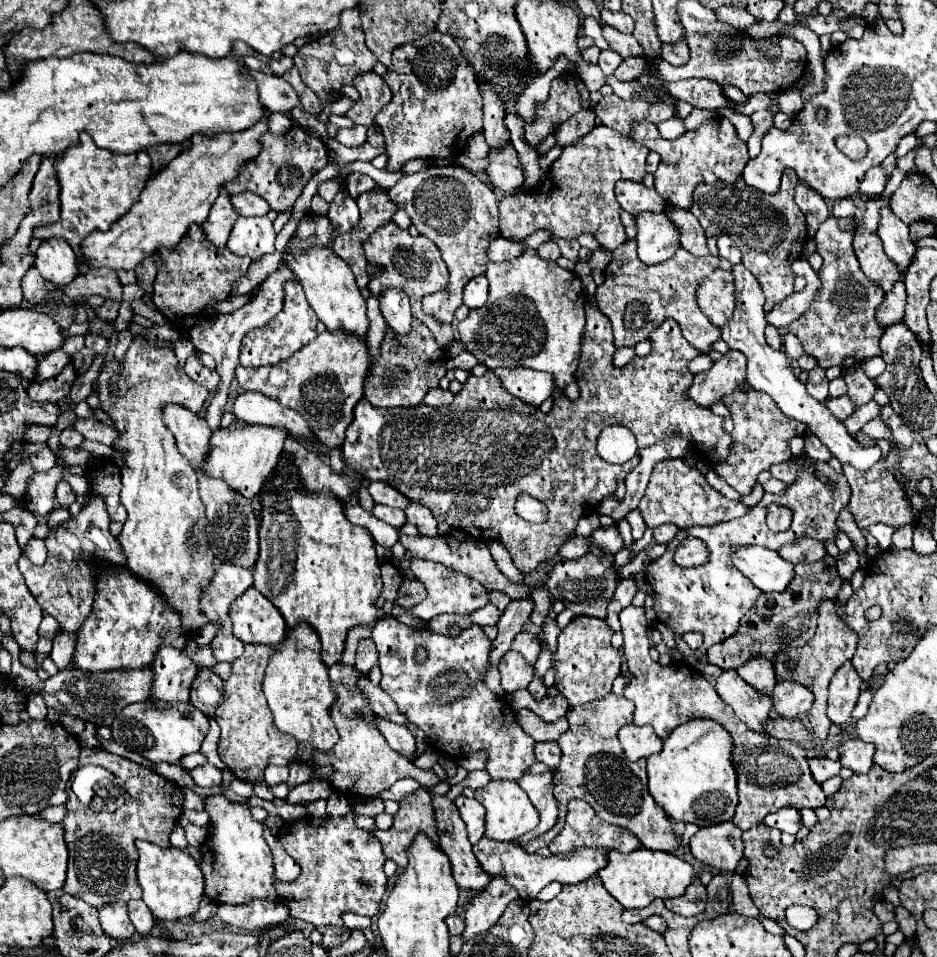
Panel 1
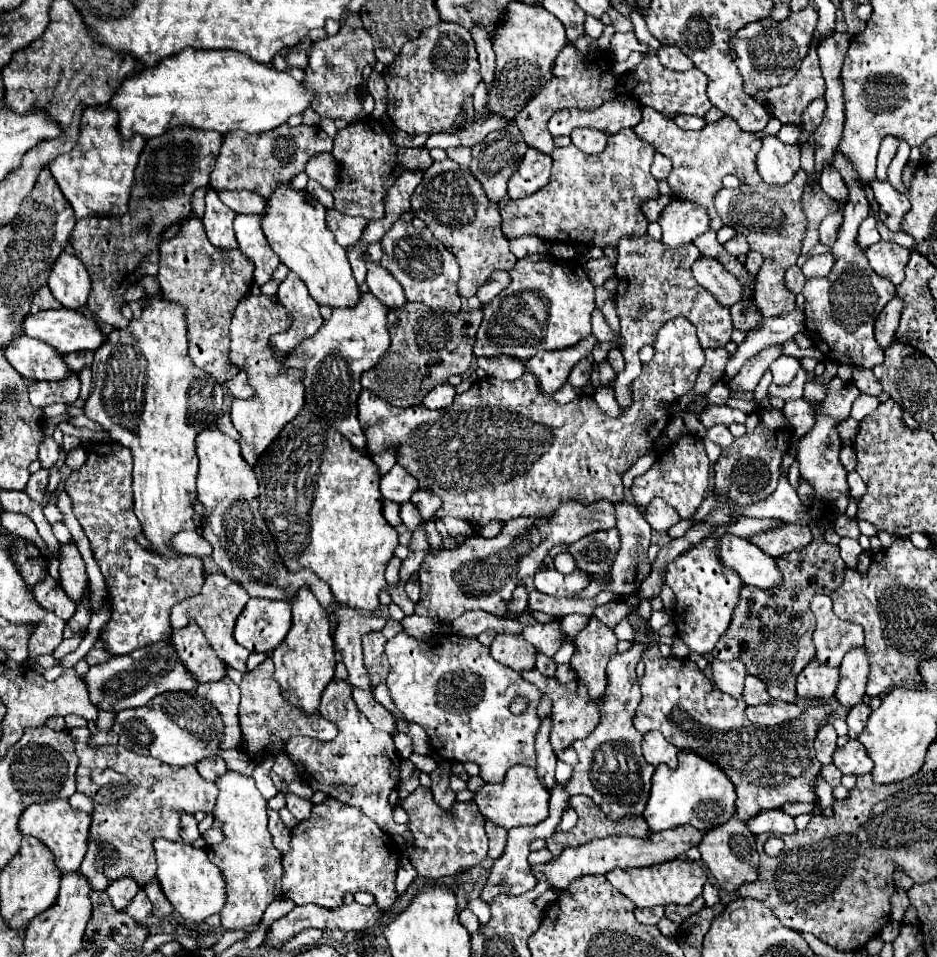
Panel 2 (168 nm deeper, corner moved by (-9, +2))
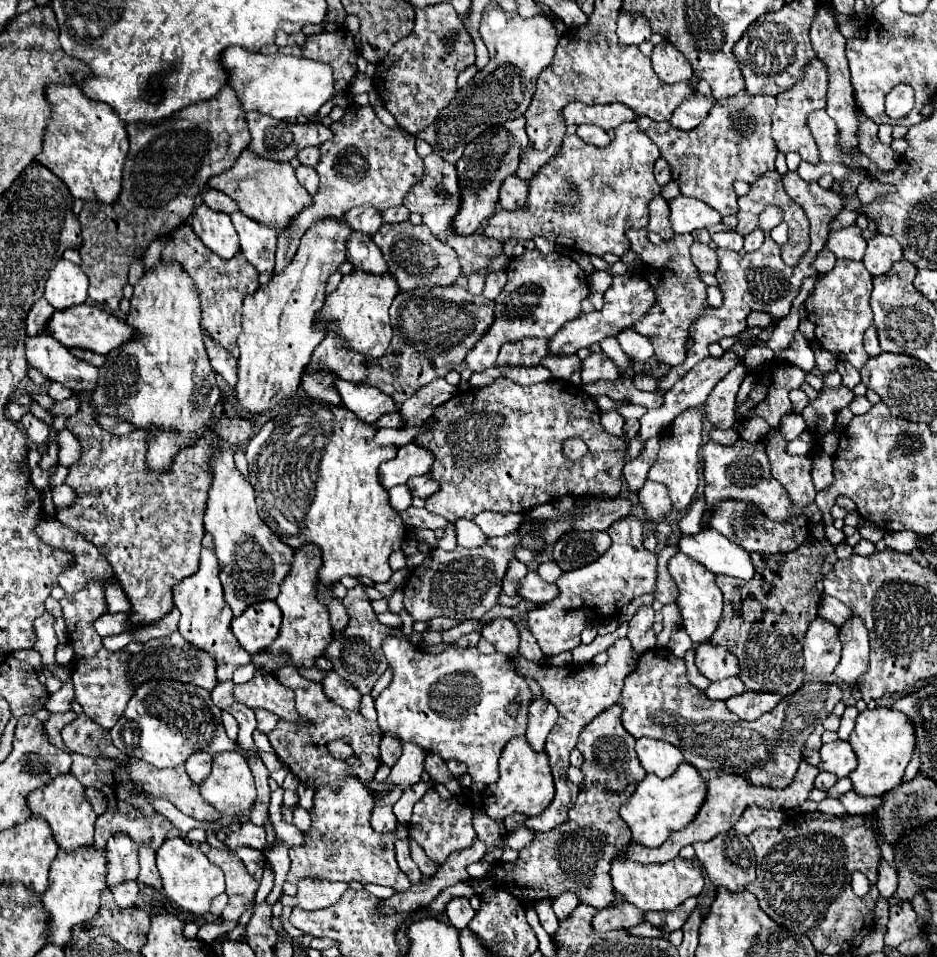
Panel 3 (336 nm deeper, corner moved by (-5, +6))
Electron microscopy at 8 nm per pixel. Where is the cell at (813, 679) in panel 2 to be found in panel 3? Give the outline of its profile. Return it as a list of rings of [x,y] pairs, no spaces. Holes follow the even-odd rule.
[[[818,617],[810,621],[804,635],[804,659],[808,675],[832,675],[840,661],[842,643],[838,639],[838,627]]]

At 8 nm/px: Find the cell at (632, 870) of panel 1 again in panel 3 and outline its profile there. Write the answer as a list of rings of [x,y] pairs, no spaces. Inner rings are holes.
[[[680,857],[660,865],[642,865],[638,861],[614,859],[610,875],[614,889],[624,895],[628,903],[636,905],[642,911],[674,911],[688,897],[698,897],[704,887],[704,875],[700,865],[696,861],[682,861]]]

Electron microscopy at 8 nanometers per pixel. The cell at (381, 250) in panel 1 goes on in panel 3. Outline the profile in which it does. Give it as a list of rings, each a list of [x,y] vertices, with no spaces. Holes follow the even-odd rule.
[[[410,221],[398,225],[382,225],[372,239],[384,253],[388,271],[396,277],[400,291],[412,291],[416,287],[450,285],[460,275],[460,263],[456,253],[450,249],[450,245],[436,239],[426,225],[412,225]]]

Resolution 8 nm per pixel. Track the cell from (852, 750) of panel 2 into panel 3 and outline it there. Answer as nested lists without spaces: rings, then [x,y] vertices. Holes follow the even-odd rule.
[[[834,741],[828,745],[822,745],[820,749],[820,771],[834,773],[836,777],[848,777],[850,771],[856,767],[856,755],[848,741]]]

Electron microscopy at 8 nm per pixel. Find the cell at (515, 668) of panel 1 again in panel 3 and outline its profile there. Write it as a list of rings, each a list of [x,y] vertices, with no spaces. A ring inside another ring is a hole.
[[[494,619],[494,621],[486,623],[484,629],[482,629],[482,637],[486,641],[490,641],[496,647],[498,653],[518,657],[520,635],[518,635],[518,629],[516,629],[514,621],[510,621],[510,619]]]

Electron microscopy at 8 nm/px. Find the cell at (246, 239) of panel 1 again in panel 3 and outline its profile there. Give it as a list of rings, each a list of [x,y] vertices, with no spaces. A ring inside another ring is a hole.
[[[240,211],[230,215],[242,245],[242,255],[258,269],[258,271],[272,271],[274,269],[274,255],[276,255],[276,231],[258,223]]]

